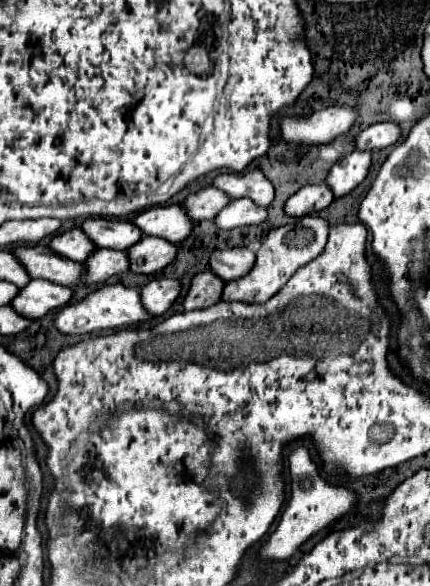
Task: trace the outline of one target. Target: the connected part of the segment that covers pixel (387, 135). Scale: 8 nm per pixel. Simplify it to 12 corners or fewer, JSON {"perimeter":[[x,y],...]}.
{"perimeter":[[376,123],[356,139],[356,149],[372,151],[394,145],[398,123]]}

